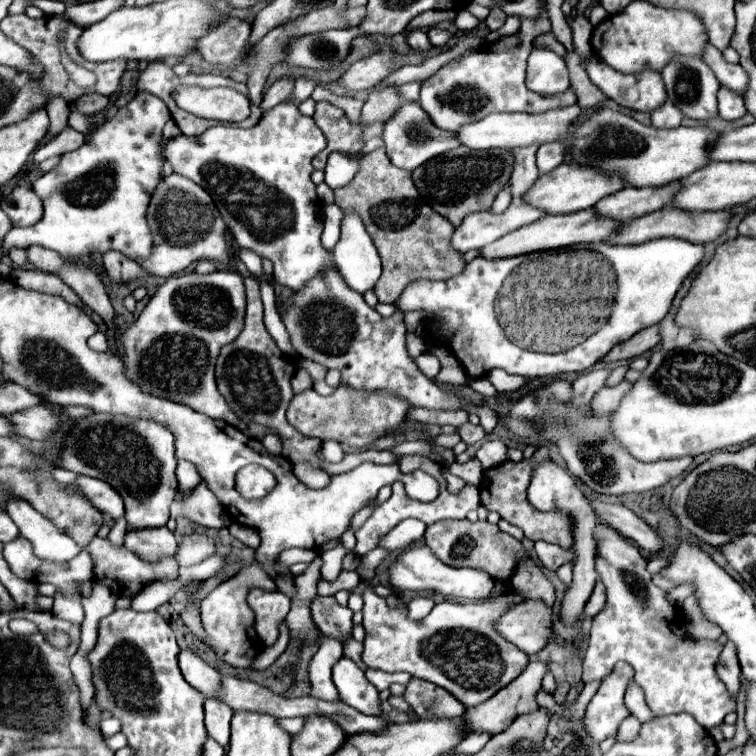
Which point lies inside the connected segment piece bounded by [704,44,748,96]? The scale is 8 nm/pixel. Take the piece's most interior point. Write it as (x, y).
(732, 76)

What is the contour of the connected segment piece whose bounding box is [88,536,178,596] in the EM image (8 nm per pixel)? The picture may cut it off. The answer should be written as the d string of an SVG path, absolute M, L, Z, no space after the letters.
M94 538L88 546L88 552L94 560L94 576L100 584L106 584L116 596L134 596L138 594L146 584L150 582L158 582L158 580L166 580L176 576L178 572L178 564L172 558L164 558L158 564L146 564L142 562L138 556L134 556L132 552L128 552L124 546L114 548L106 538Z

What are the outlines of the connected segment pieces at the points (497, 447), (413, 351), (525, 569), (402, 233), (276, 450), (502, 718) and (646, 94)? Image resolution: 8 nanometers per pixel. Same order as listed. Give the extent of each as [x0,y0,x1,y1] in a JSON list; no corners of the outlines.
[[476,440,506,470],[406,332,426,358],[512,560,554,606],[334,148,466,304],[260,434,282,456],[466,662,548,734],[586,58,666,112]]

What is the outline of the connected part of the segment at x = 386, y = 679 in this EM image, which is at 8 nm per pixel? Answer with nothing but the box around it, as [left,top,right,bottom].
[366,670,410,690]

